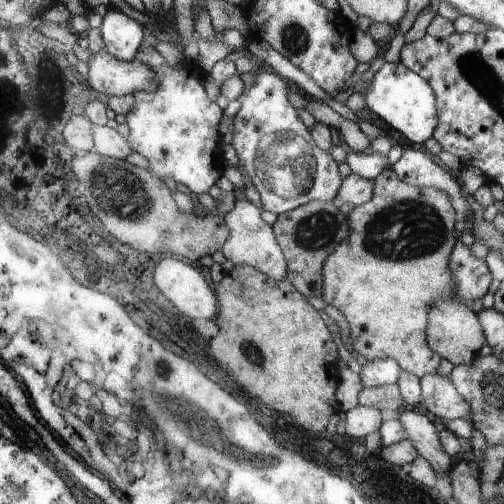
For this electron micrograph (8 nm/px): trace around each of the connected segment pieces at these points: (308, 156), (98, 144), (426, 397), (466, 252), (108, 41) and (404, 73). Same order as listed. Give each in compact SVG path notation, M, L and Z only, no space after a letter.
M254 67L252 74L256 76L256 84L250 90L245 90L238 98L241 100L241 107L234 118L232 145L260 194L262 210L283 215L312 201L336 202L339 188L343 184L343 176L338 174L338 164L334 162L328 151L320 150L319 145L314 144L311 130L302 124L296 110L288 102L286 98L288 80L276 75L269 68L263 70Z
M93 124L92 128L93 150L96 153L101 153L105 157L116 160L126 161L126 158L133 152L128 139L118 133L116 129L96 124Z
M439 373L424 375L420 380L424 411L442 418L452 420L458 417L471 419L470 405L460 396L452 379Z
M460 240L456 241L455 248L451 252L450 267L455 277L456 298L474 300L482 298L488 292L492 284L492 274L486 262L475 256L470 247Z
M118 8L106 12L99 29L105 50L117 59L134 59L144 40L144 26Z
M384 63L363 90L366 108L384 120L392 130L404 136L410 144L423 146L428 138L434 135L439 124L438 97L435 89L419 73L412 72L400 63Z

